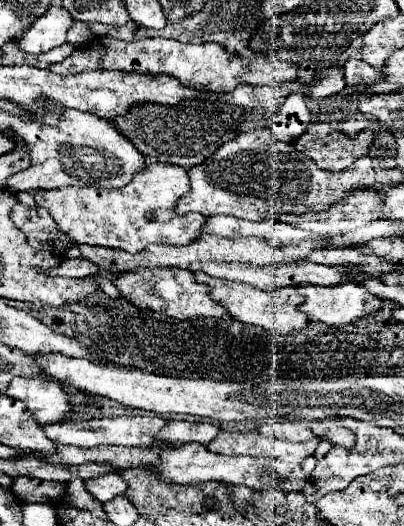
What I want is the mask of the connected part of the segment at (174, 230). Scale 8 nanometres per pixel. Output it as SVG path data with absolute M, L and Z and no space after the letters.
M148 162L132 182L122 188L78 188L64 186L56 190L38 190L34 194L36 206L44 206L56 220L58 228L66 232L72 242L90 246L122 248L126 252L140 252L148 244L188 244L200 236L206 218L202 214L174 214L178 199L191 189L184 168Z

